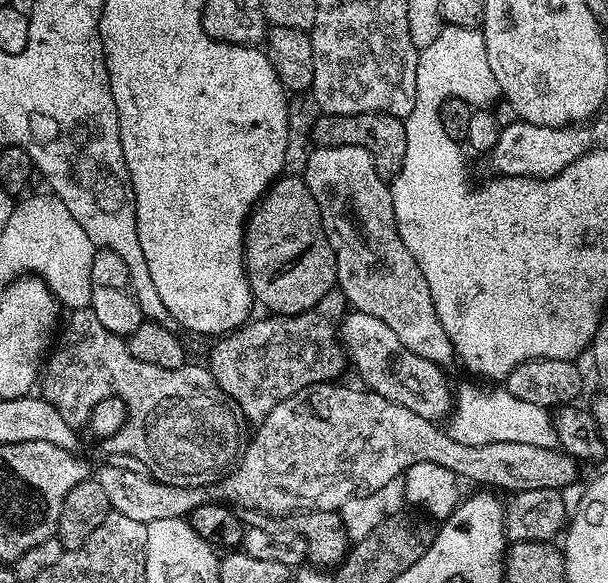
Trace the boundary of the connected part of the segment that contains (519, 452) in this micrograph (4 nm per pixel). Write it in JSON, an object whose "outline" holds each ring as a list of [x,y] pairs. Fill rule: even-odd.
{"outline":[[[329,381],[304,387],[298,393],[286,397],[286,401],[274,405],[274,409],[270,409],[267,417],[255,428],[256,436],[247,440],[239,463],[217,483],[206,483],[203,487],[163,483],[161,479],[153,479],[149,474],[130,473],[127,469],[118,469],[118,465],[110,461],[105,462],[105,467],[98,474],[98,482],[106,492],[109,508],[115,514],[130,517],[145,525],[171,518],[188,519],[194,509],[207,503],[226,503],[236,509],[258,509],[269,511],[272,515],[290,515],[293,511],[336,511],[343,507],[347,499],[382,489],[382,485],[401,478],[410,469],[410,465],[419,463],[442,465],[442,469],[453,471],[457,480],[469,479],[472,483],[480,483],[476,485],[507,493],[526,489],[559,491],[561,487],[577,482],[577,460],[571,459],[564,451],[538,449],[538,445],[510,442],[461,445],[433,420],[418,417],[418,413],[410,413],[410,409],[402,409],[402,405],[394,405],[394,401],[386,401],[386,397],[378,393],[359,386],[335,387],[334,383]]]}

